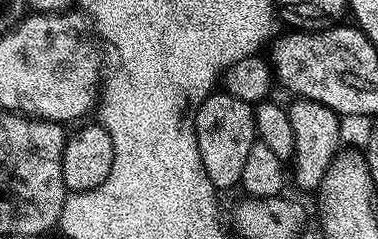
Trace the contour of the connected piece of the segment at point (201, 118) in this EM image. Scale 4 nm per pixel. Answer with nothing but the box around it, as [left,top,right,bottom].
[194,91,258,191]

